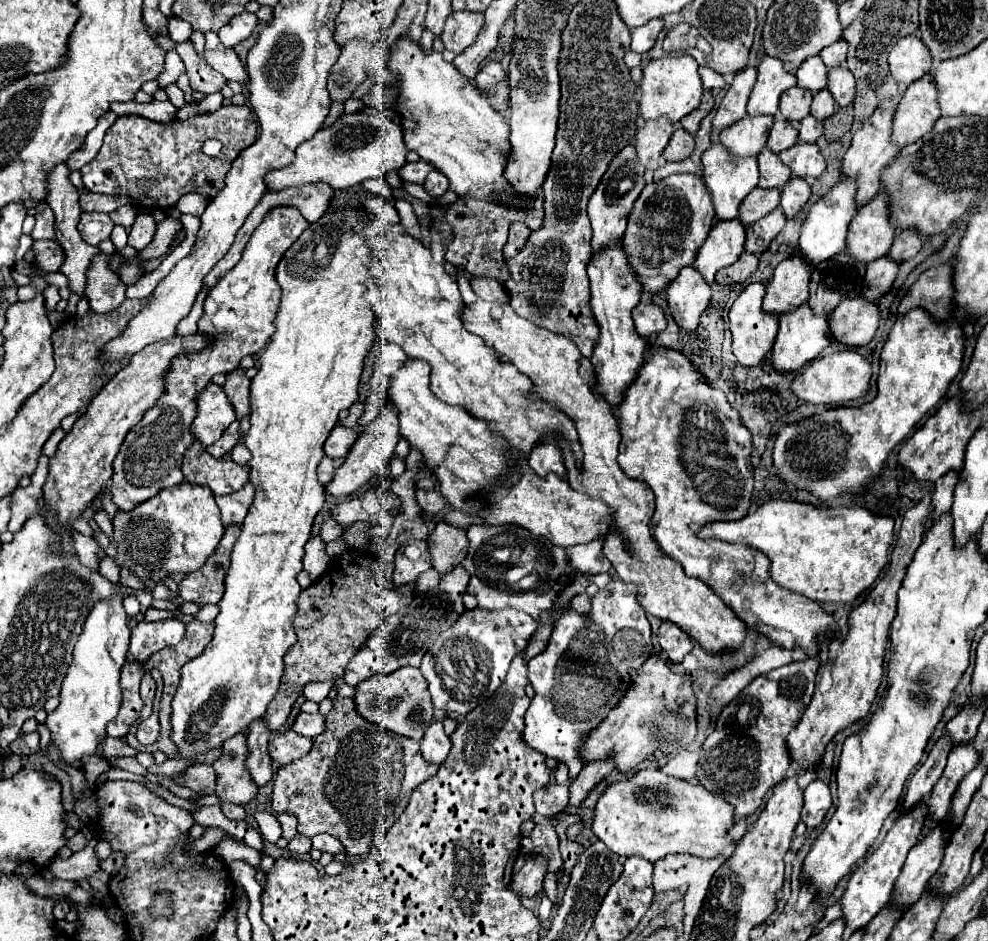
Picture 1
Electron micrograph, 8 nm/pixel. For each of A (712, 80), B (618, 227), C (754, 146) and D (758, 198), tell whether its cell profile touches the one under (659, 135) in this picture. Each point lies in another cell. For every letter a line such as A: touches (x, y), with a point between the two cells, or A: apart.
A: apart
B: touches (637, 157)
C: apart
D: apart

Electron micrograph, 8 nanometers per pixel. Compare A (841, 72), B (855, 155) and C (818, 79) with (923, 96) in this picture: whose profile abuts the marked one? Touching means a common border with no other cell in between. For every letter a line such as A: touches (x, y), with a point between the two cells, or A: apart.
A: apart
B: touches (892, 126)
C: apart

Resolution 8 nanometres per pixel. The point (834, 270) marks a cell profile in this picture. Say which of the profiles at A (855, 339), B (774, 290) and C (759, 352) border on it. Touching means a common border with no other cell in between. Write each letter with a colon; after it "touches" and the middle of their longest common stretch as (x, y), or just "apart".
A: touches (842, 300)
B: touches (808, 285)
C: apart

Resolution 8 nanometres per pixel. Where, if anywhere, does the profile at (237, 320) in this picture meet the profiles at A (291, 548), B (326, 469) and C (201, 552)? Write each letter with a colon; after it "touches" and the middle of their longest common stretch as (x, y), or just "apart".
A: touches (280, 287)
B: apart
C: touches (150, 497)

